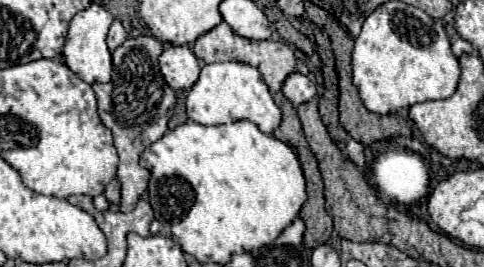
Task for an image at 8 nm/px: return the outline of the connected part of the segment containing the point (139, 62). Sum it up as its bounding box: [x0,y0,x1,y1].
[92,35,176,213]

